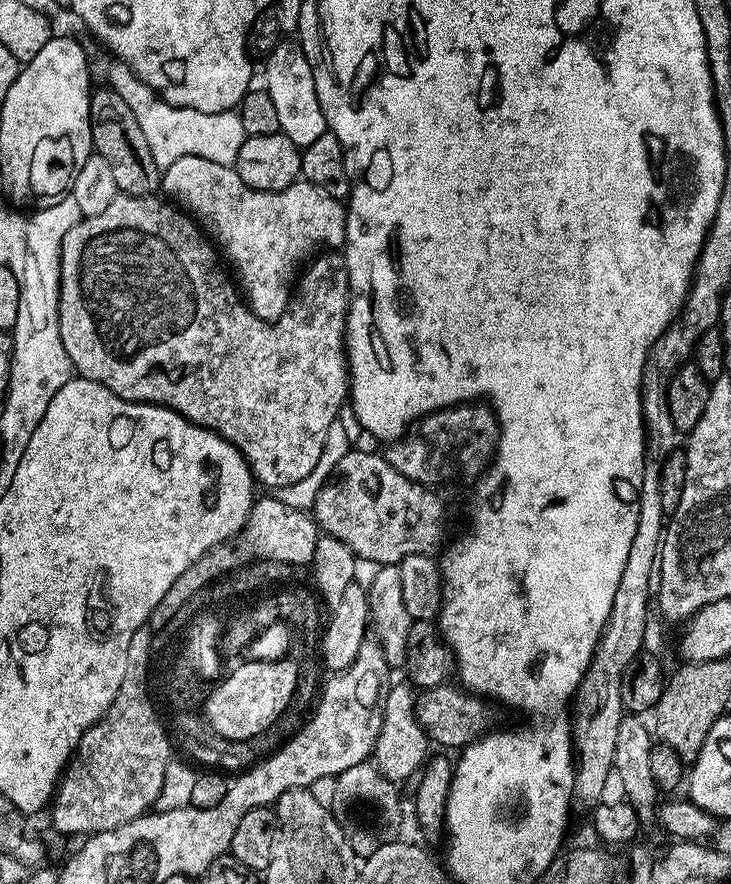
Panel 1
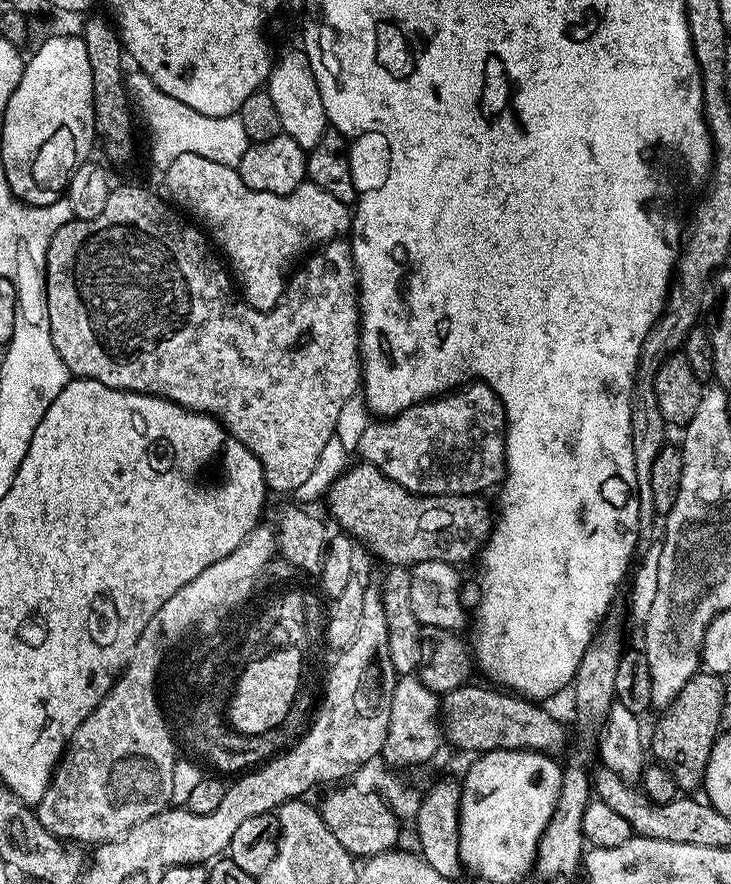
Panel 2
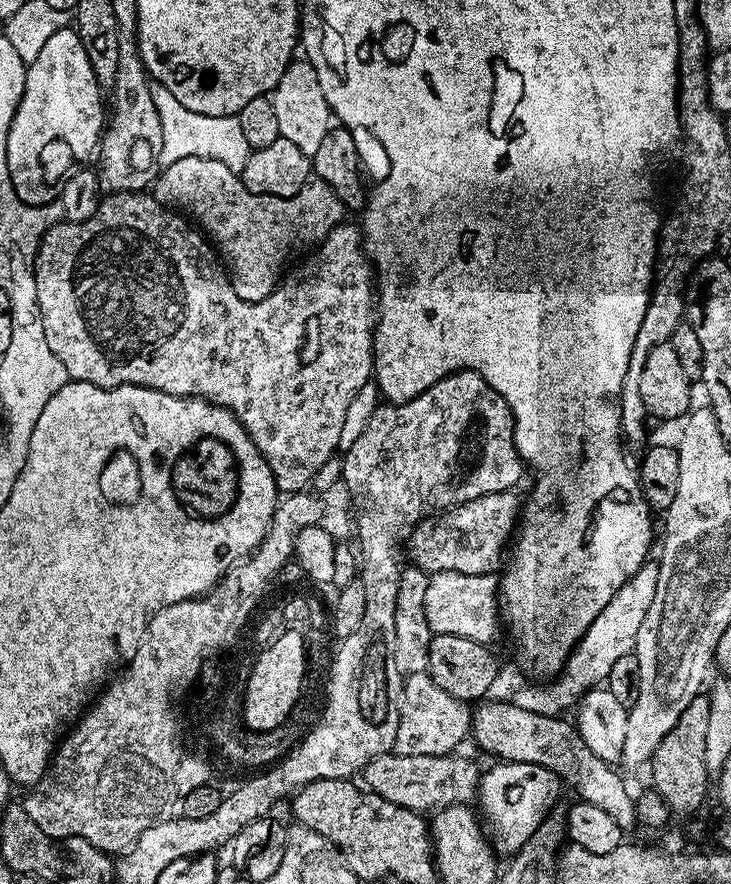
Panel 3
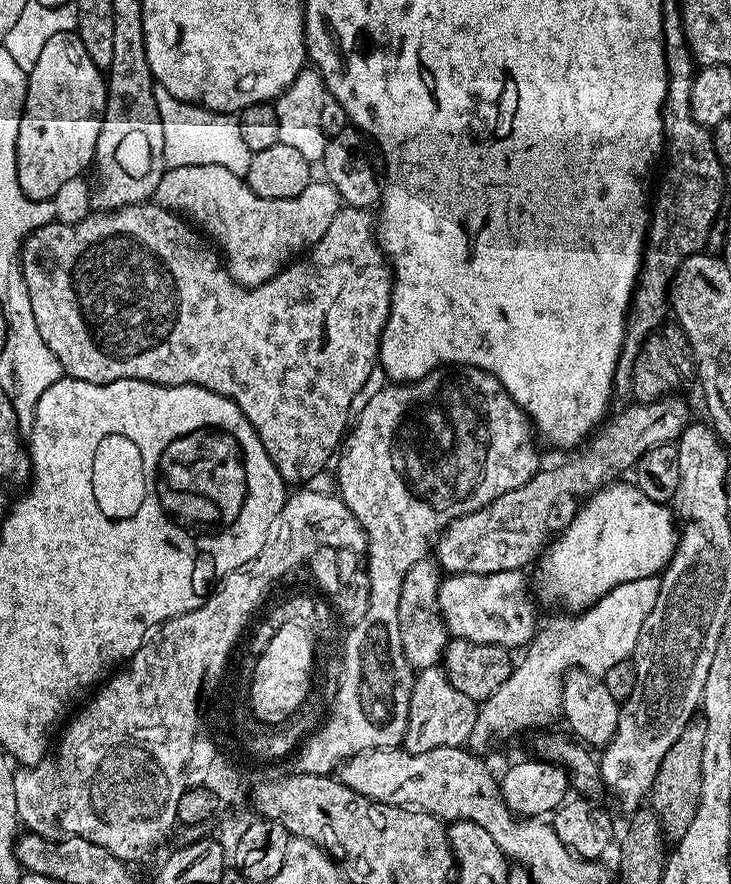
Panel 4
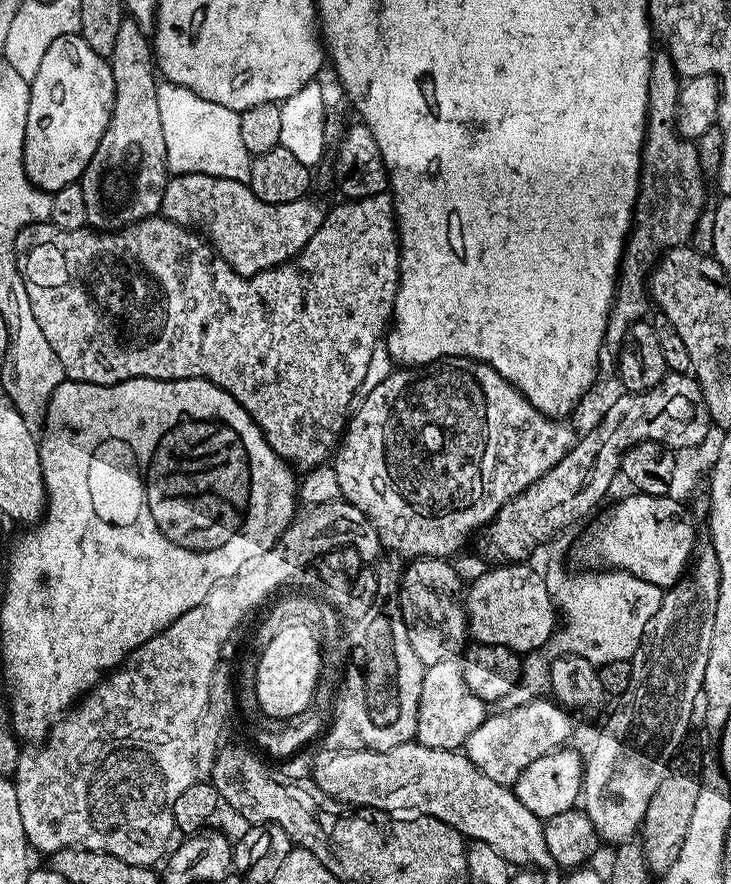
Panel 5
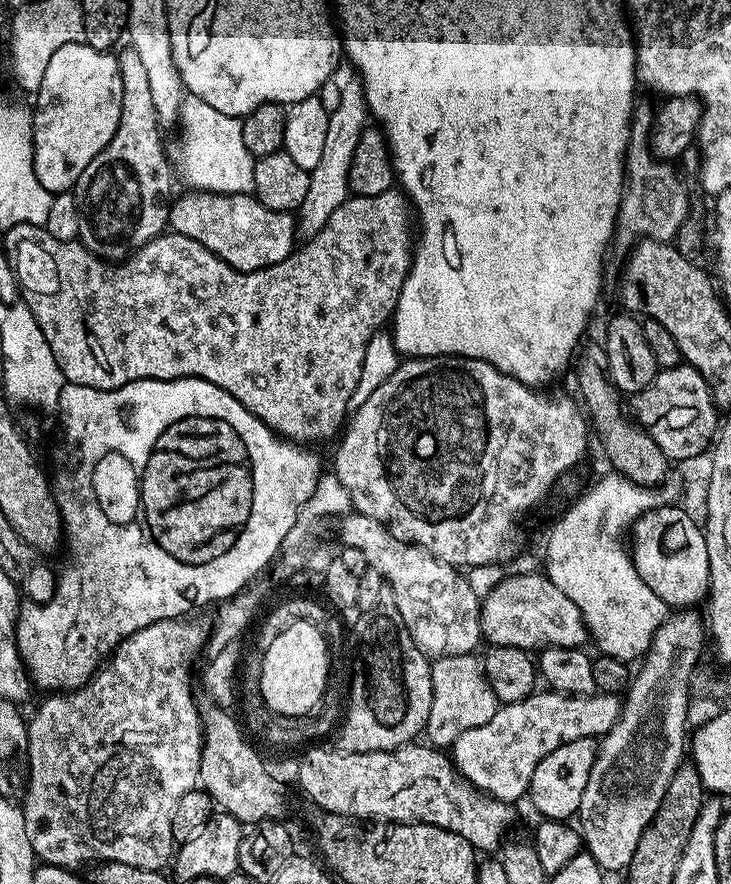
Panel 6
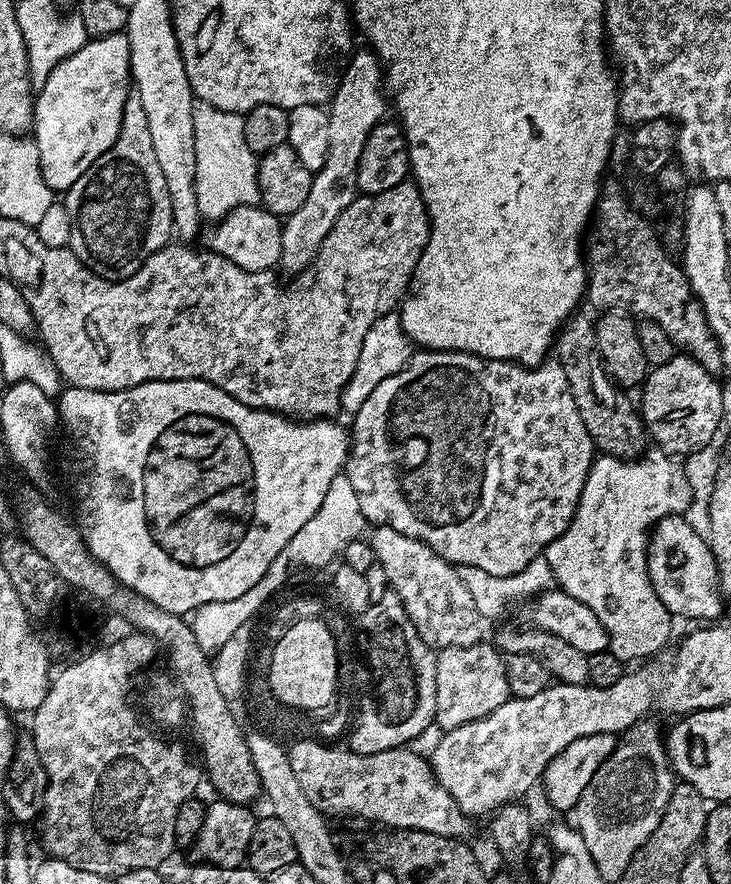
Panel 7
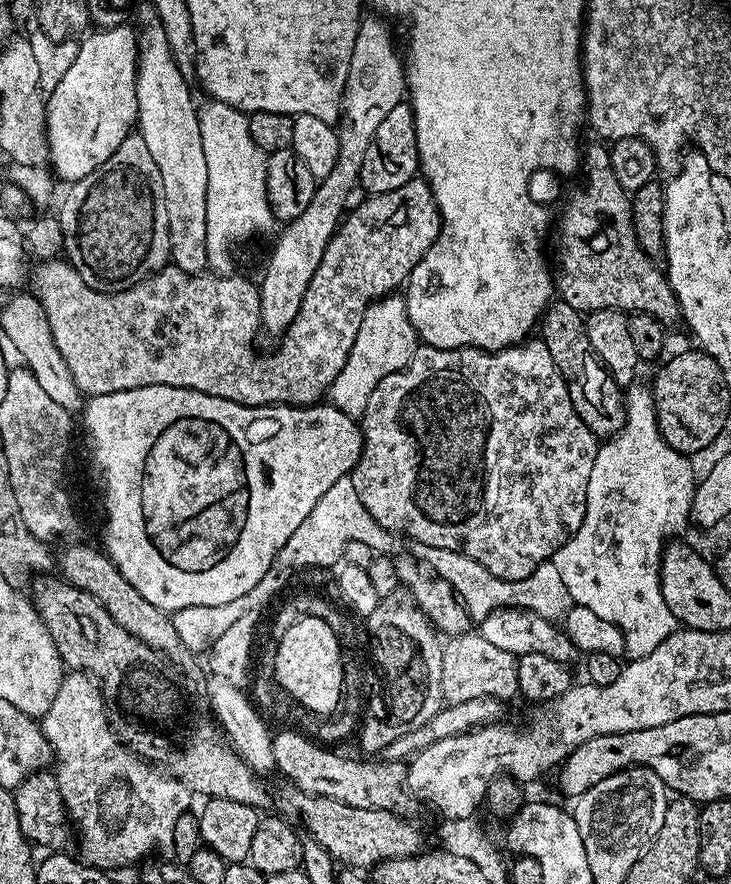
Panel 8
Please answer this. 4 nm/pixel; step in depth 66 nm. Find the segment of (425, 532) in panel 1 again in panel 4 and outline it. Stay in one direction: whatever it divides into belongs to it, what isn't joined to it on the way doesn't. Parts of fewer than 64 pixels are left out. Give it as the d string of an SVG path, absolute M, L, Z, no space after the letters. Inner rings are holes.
M669 394L658 400L647 402L632 402L621 408L624 409L617 416L609 415L603 427L589 436L583 446L577 447L569 455L573 455L569 460L564 460L561 464L554 465L553 468L541 467L540 471L535 472L521 488L510 490L506 494L494 498L494 502L490 502L482 510L466 514L449 524L434 541L435 563L448 574L458 572L498 574L502 570L519 572L527 569L527 564L532 559L533 563L541 555L550 538L570 526L570 522L579 513L582 501L609 483L611 476L608 475L611 472L624 472L627 468L628 471L635 469L638 458L642 458L642 454L646 454L646 450L650 450L654 446L679 441L681 434L690 423L688 404L680 397L680 394Z

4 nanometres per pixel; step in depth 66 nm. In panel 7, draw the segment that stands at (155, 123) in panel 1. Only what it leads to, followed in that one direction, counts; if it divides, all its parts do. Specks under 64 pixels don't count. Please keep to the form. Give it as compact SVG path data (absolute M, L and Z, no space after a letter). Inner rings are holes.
M200 102L194 107L196 139L196 201L205 221L221 220L227 212L241 206L260 204L256 153L246 146L244 118L241 113L218 110Z

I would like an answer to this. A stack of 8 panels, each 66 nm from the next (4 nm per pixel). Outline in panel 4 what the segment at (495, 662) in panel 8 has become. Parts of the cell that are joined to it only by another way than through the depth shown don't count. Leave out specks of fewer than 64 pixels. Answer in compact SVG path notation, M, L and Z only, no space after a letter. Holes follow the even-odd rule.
M435 666L415 673L410 690L410 710L402 745L410 754L426 754L426 750L459 748L468 744L478 711L477 701L471 700L450 684L443 667Z

